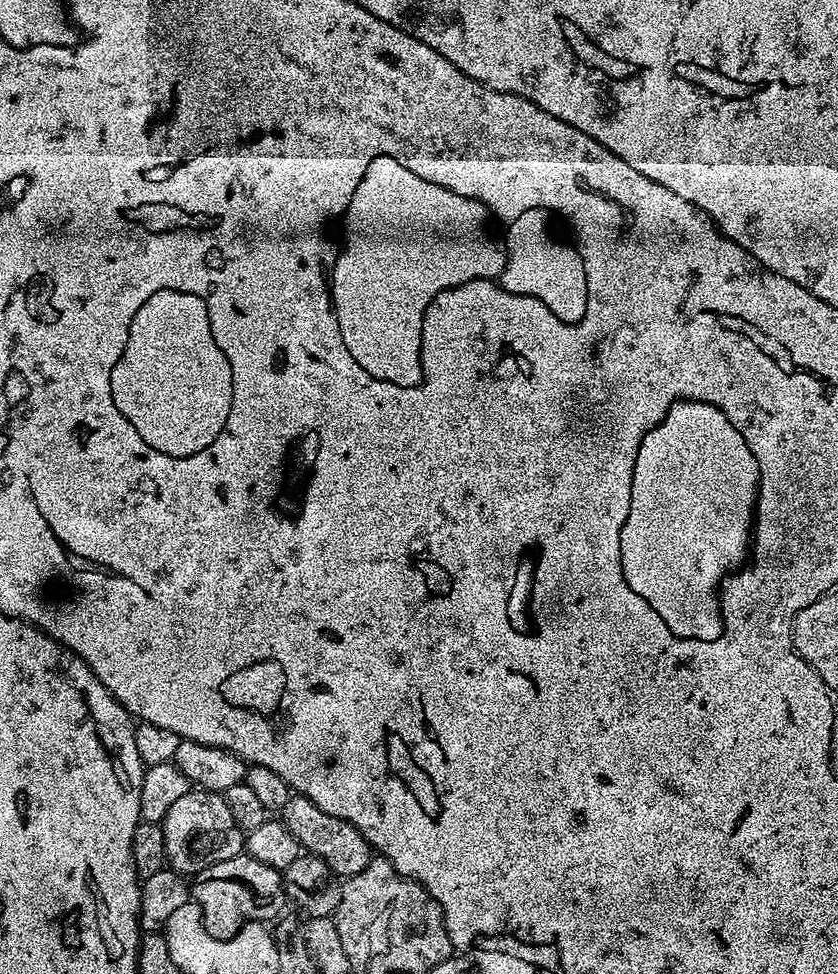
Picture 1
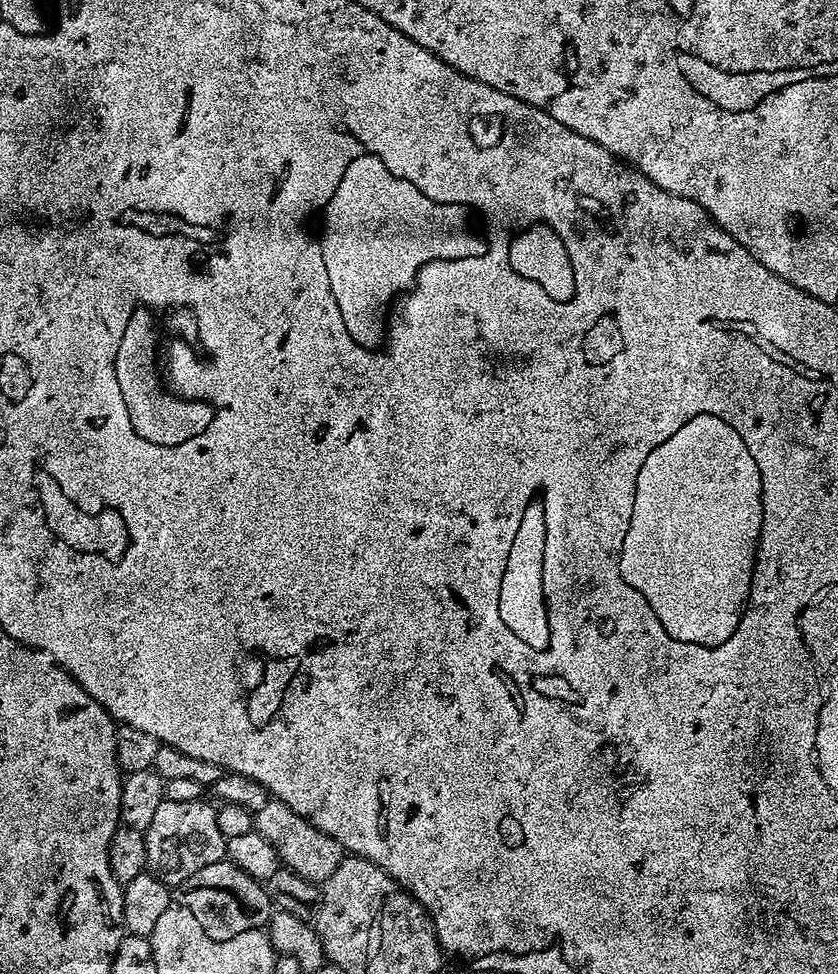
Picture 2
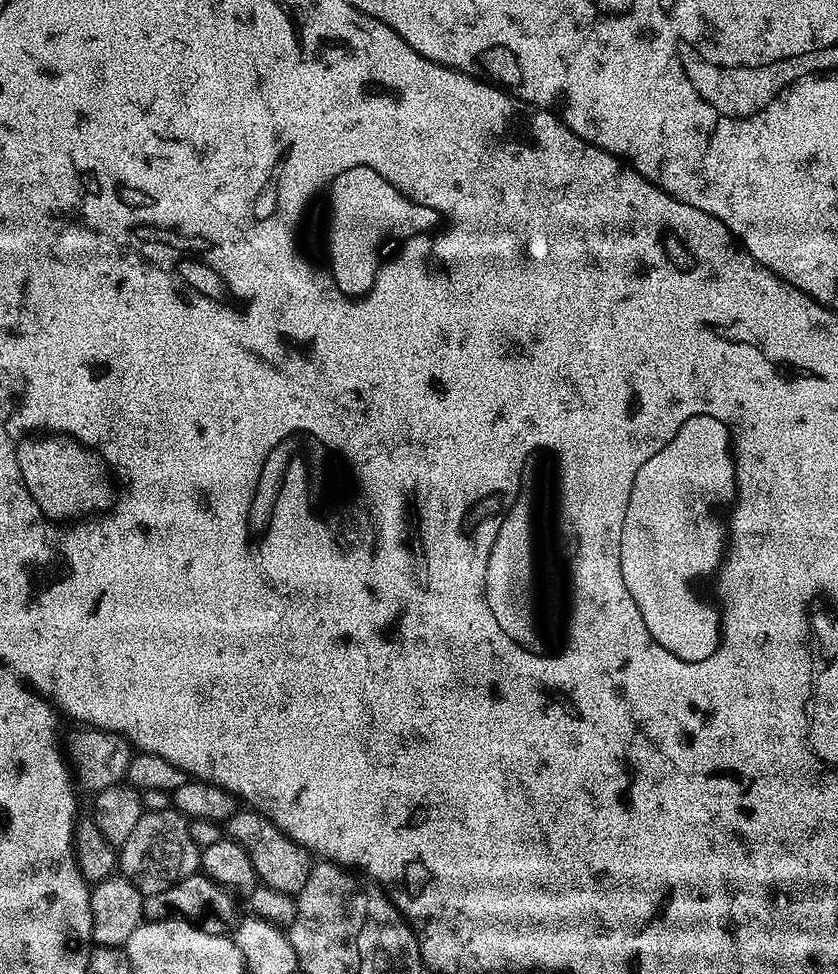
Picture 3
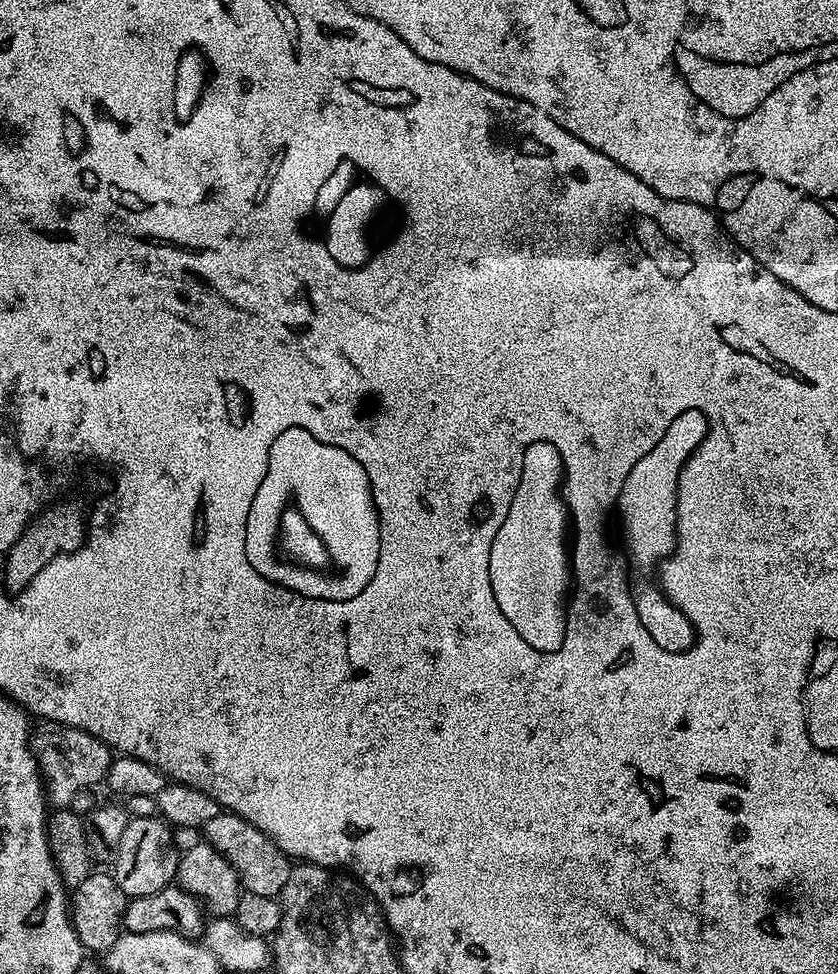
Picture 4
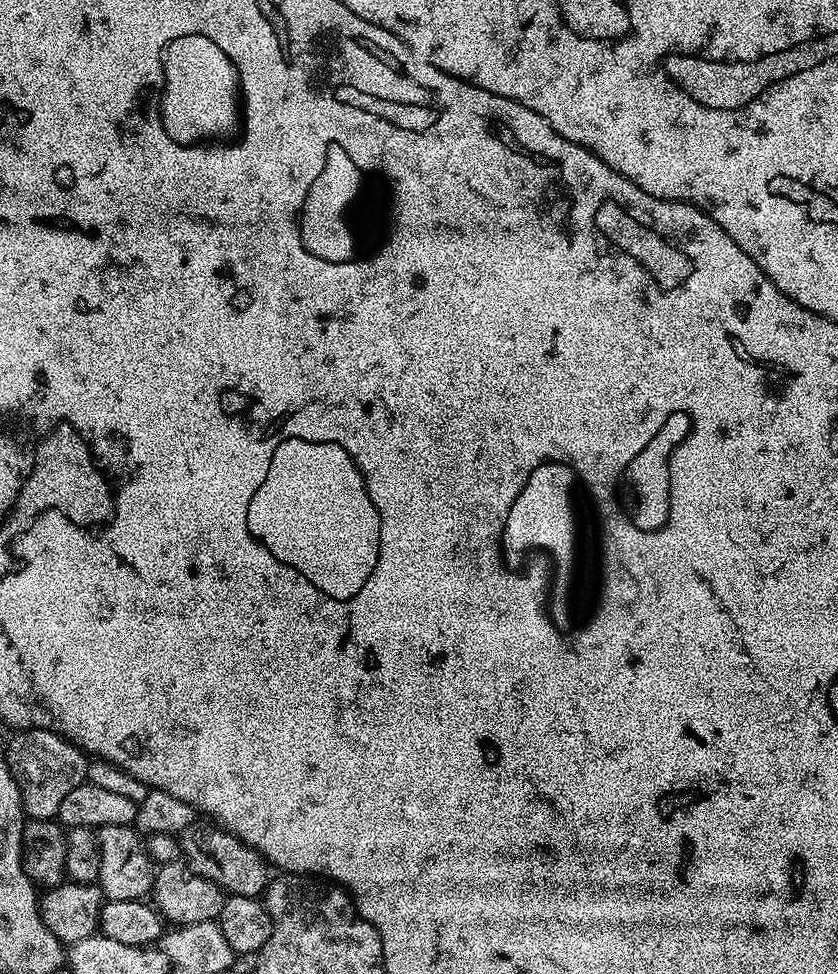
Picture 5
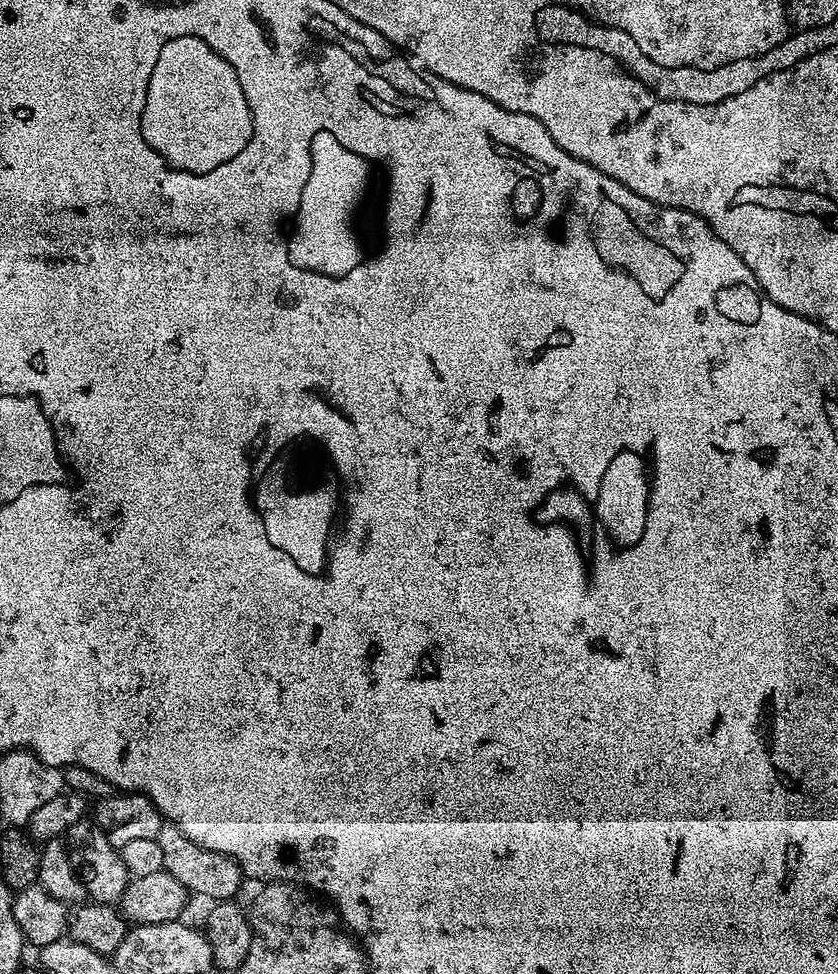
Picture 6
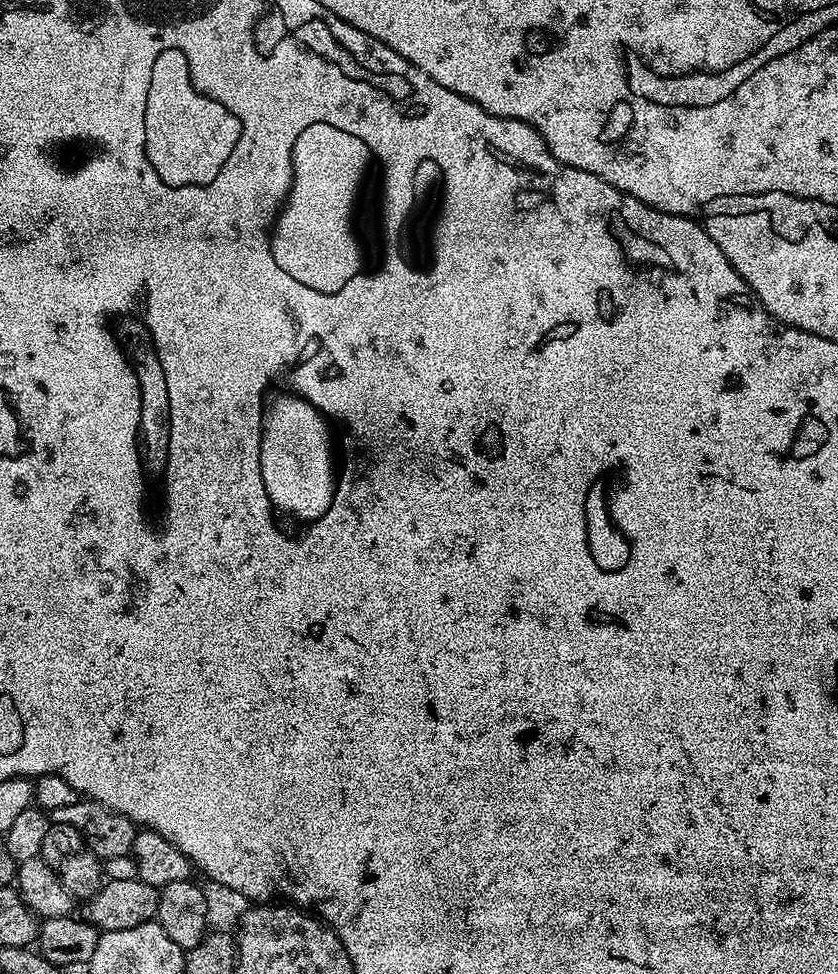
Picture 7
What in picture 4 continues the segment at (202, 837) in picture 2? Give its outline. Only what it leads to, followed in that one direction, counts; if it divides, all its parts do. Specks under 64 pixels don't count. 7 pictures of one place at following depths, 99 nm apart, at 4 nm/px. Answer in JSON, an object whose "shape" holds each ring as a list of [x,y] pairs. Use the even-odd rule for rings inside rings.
{"shape":[[[159,815],[131,817],[119,833],[120,845],[116,848],[114,875],[125,896],[158,894],[158,890],[169,887],[177,879],[181,853],[173,840],[173,829]]]}

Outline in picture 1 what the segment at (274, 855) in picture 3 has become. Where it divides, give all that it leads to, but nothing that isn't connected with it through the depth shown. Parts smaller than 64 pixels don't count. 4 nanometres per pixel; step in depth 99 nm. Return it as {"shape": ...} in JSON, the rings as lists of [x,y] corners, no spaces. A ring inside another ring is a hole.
{"shape":[[[291,796],[284,807],[282,823],[288,827],[290,834],[294,834],[305,853],[322,858],[322,862],[326,862],[326,866],[330,866],[337,877],[362,874],[362,870],[366,870],[366,866],[374,858],[374,849],[354,825],[342,818],[334,818],[334,814],[326,814],[326,810],[318,810],[318,806],[314,806],[314,802],[310,802],[310,798],[305,796]]]}

